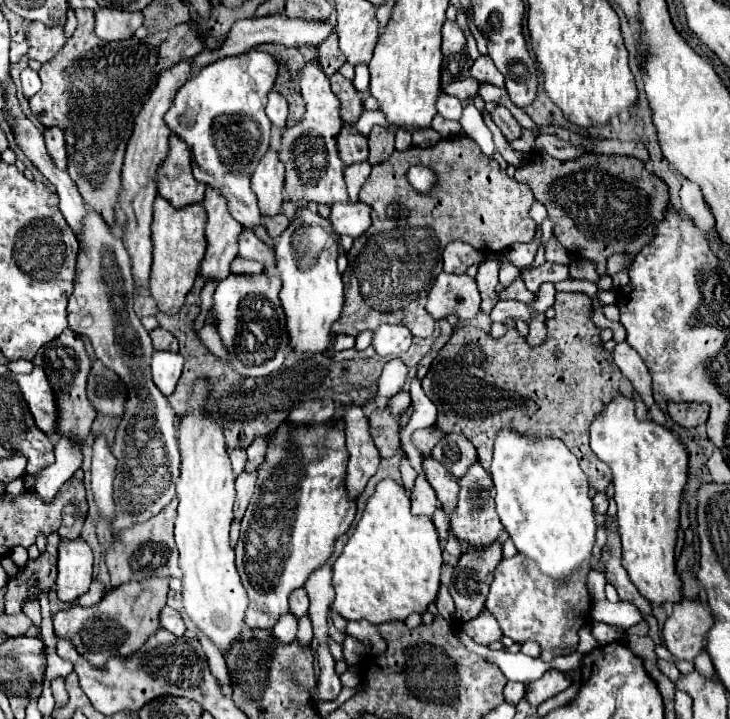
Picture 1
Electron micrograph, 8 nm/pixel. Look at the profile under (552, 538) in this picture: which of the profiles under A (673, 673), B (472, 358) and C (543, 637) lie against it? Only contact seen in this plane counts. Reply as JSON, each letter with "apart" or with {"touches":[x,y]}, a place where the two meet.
{"A":"apart","B":{"touches":[541,438]},"C":{"touches":[548,576]}}

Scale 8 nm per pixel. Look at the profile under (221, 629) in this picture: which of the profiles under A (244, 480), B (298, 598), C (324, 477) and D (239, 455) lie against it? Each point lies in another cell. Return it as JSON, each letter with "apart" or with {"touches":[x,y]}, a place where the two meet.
{"A":{"touches":[235,497]},"B":"apart","C":{"touches":[242,585]},"D":{"touches":[231,464]}}

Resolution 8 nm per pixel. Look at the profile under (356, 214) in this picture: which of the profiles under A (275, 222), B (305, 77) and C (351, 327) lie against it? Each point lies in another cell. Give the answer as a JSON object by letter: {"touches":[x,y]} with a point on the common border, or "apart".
{"A":"apart","B":{"touches":[338,202]},"C":{"touches":[370,217]}}

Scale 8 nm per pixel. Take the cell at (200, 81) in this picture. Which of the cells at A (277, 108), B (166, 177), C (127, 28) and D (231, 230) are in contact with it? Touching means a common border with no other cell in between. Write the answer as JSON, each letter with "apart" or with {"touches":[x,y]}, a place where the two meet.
{"A":{"touches":[265,109]},"B":{"touches":[185,142]},"C":"apart","D":{"touches":[227,205]}}

